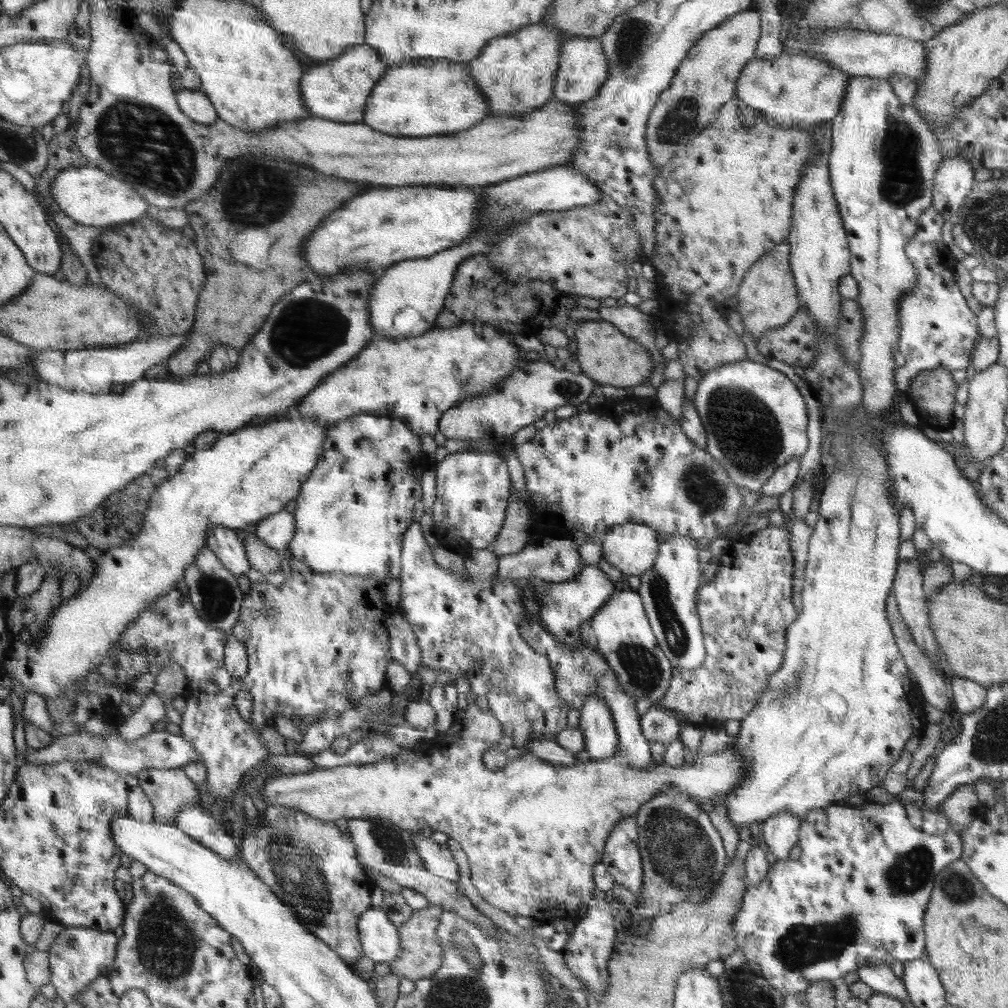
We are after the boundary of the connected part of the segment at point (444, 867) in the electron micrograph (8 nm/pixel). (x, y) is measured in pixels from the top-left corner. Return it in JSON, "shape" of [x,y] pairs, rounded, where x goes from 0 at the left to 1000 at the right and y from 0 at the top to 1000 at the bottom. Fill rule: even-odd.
{"shape":[[[407,825],[412,835],[416,851],[421,855],[421,861],[433,870],[439,870],[442,874],[454,874],[455,861],[449,853],[444,839],[429,835],[427,830],[422,830],[416,825]]]}

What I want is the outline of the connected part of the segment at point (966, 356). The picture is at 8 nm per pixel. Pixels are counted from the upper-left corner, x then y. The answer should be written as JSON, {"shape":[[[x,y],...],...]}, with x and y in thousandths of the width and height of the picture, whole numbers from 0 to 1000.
{"shape":[[[927,206],[915,211],[911,221],[913,226],[909,234],[899,244],[899,251],[913,269],[909,287],[901,292],[893,302],[894,331],[892,346],[899,361],[891,364],[891,384],[896,389],[903,385],[903,377],[915,367],[938,365],[950,367],[961,365],[963,350],[972,336],[969,322],[969,311],[964,310],[959,298],[948,284],[942,248],[935,240],[935,213]]]}

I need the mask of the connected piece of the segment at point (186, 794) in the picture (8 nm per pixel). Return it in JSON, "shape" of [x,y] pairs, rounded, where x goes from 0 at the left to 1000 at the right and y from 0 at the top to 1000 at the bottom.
{"shape":[[[145,762],[135,768],[138,781],[152,797],[153,813],[171,816],[185,800],[196,798],[196,784],[181,762]]]}

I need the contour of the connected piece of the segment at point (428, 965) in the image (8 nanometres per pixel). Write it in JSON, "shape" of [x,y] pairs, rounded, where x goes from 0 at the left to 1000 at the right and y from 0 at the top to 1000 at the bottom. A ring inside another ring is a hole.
{"shape":[[[427,898],[426,901],[410,904],[404,915],[396,920],[396,933],[398,947],[389,955],[386,955],[389,966],[398,971],[404,970],[413,974],[420,970],[427,970],[438,960],[440,954],[440,942],[434,931],[434,920],[437,918],[438,900]]]}

